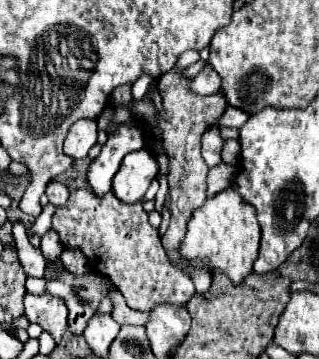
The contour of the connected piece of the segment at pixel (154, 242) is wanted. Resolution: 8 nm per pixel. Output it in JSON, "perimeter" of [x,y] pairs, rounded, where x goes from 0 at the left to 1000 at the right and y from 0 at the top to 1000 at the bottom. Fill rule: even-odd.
{"perimeter":[[[279,526],[223,532],[210,571],[172,582],[160,638],[179,643],[204,694],[254,694],[292,755],[348,777],[411,861],[473,866],[505,844],[580,850],[611,816],[605,783],[530,733],[498,643],[467,627],[436,560],[386,565],[348,532],[329,549],[292,543]]]}

